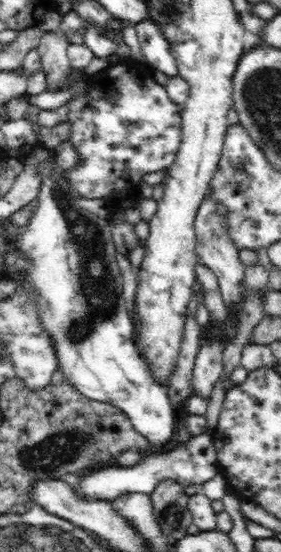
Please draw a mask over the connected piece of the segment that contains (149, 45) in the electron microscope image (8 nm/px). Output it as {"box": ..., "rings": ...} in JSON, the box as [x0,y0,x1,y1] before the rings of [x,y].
{"box":[133,18,177,76],"rings":[[[148,18],[135,23],[133,27],[139,37],[142,54],[148,67],[152,68],[158,76],[177,76],[176,59],[161,29]]]}

